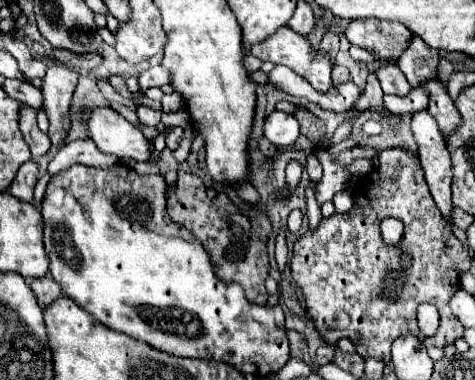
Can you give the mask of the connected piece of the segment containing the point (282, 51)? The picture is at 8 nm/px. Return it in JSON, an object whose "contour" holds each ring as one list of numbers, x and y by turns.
{"contour":[[281,27,269,39,253,45,249,53,261,61,287,65,297,75,305,77,317,91,329,91,331,87,333,65,329,63,329,55,313,51,309,39,289,27]]}

